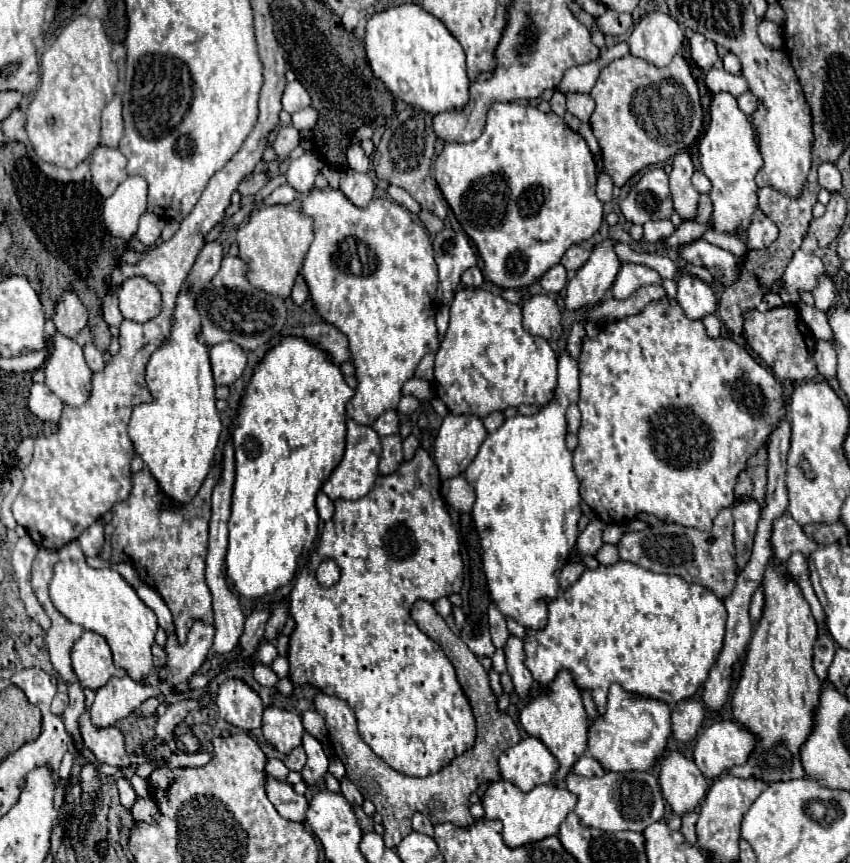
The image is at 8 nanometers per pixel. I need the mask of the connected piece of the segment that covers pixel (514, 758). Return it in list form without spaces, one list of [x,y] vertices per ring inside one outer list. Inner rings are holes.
[[[524,738],[516,746],[508,748],[500,758],[502,780],[514,784],[522,792],[530,792],[534,786],[550,784],[558,770],[556,758],[538,738]]]

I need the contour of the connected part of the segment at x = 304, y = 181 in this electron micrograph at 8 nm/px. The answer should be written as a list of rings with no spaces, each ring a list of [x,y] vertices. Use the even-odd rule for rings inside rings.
[[[306,152],[304,156],[300,156],[288,164],[286,182],[300,194],[308,194],[314,188],[314,178],[322,170],[322,166],[324,166],[324,162],[318,160],[318,156],[314,156],[312,152]]]

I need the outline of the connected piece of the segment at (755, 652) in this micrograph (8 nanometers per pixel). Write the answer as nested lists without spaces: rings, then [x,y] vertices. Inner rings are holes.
[[[768,566],[762,584],[766,592],[766,608],[752,632],[744,668],[732,694],[732,716],[756,736],[756,746],[748,756],[748,762],[733,766],[730,774],[770,784],[806,776],[798,752],[814,730],[814,714],[822,682],[812,670],[812,648],[818,636],[818,626],[800,586],[784,574],[782,566]]]

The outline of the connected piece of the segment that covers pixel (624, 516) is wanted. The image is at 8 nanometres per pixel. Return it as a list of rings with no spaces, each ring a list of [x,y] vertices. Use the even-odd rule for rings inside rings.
[[[666,298],[650,302],[642,312],[622,318],[618,322],[606,324],[594,338],[584,338],[580,356],[576,358],[580,368],[580,400],[578,408],[582,412],[582,426],[578,430],[578,446],[574,450],[574,472],[580,478],[580,496],[582,500],[602,518],[606,524],[624,524],[638,514],[652,514],[668,524],[690,526],[698,530],[710,530],[712,520],[716,518],[720,508],[732,506],[734,502],[734,484],[738,474],[746,468],[746,460],[764,444],[768,444],[770,430],[782,418],[782,406],[786,406],[786,398],[782,394],[776,378],[762,368],[744,348],[734,344],[732,340],[712,340],[708,338],[704,324],[694,322],[682,314],[682,308],[676,302]]]

